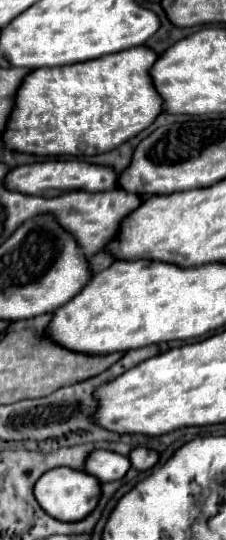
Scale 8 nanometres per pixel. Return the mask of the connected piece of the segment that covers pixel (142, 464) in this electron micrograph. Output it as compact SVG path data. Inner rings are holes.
M138 447L130 453L130 463L134 469L138 471L148 471L158 463L158 453L154 449L146 449L146 447Z

